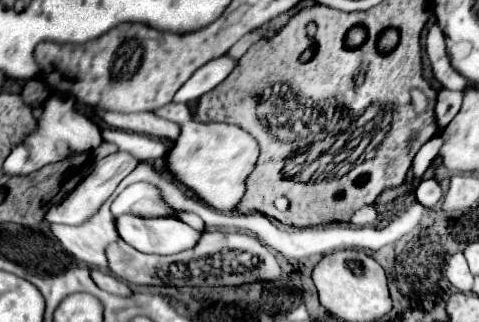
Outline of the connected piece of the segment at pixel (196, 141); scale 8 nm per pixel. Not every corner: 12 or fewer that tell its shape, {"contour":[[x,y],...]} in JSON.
{"contour":[[187,106],[155,114],[181,136],[169,170],[219,212],[247,192],[259,146],[231,124],[191,120]]}

